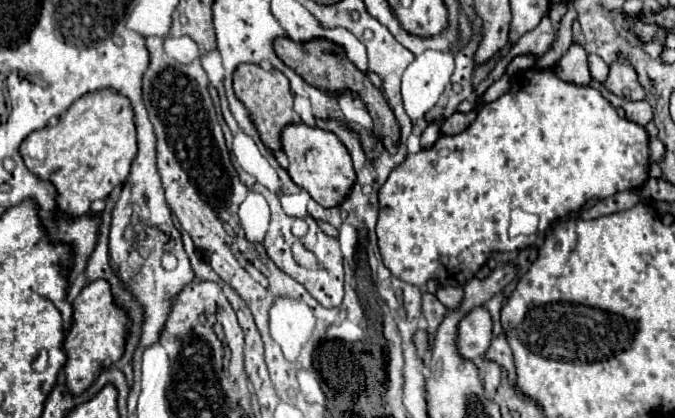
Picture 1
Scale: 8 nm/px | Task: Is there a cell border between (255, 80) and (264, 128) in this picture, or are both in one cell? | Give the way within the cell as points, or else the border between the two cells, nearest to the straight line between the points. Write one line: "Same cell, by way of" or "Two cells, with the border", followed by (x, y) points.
Same cell, by way of (255, 97), (268, 124)

